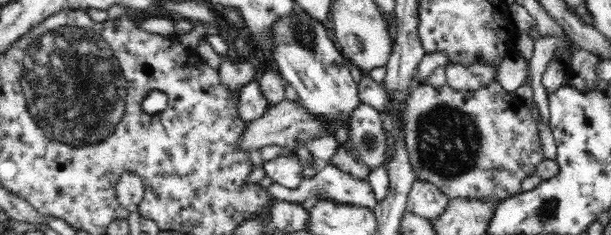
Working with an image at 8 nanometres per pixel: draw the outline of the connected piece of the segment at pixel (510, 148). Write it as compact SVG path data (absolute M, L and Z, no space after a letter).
M447 82L438 88L429 83L416 85L405 104L404 117L402 137L412 172L421 181L436 185L449 199L460 197L488 202L520 194L522 180L534 174L546 159L530 110L497 82L474 92L454 91Z

